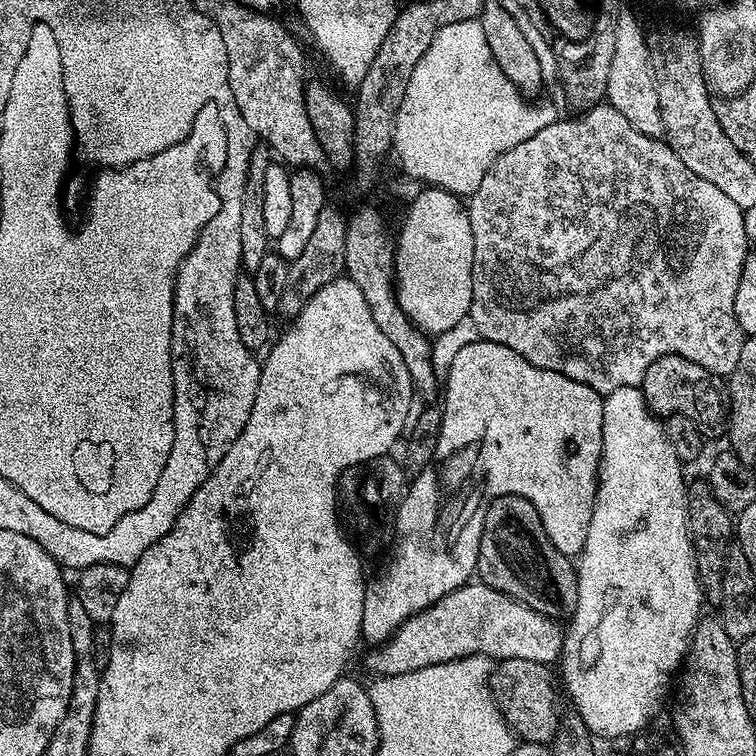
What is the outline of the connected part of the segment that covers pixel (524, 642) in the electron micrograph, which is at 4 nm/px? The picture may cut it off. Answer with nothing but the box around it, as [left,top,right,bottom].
[364,582,566,677]

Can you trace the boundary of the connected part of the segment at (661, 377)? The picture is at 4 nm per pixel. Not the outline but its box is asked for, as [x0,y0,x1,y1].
[639,356,730,438]

